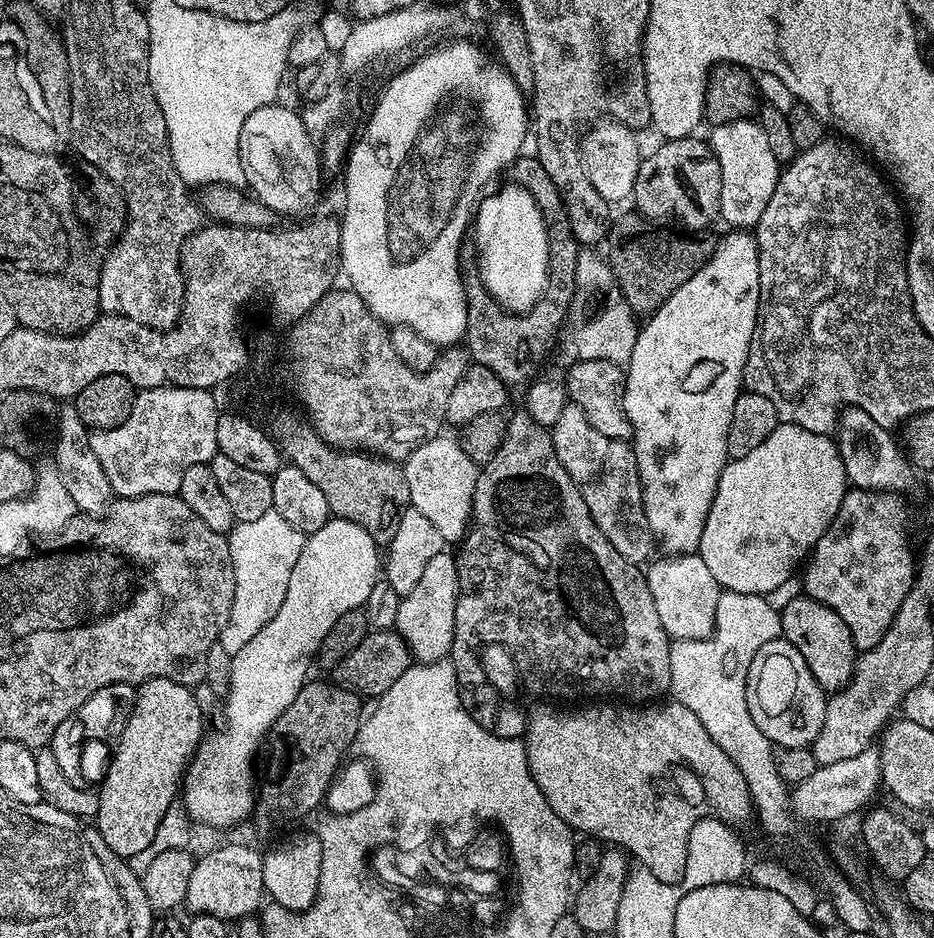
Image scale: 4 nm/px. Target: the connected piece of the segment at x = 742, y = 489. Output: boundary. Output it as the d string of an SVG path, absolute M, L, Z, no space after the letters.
M777 423L762 446L754 446L750 454L737 460L729 459L721 470L710 514L706 514L698 555L723 591L767 597L770 590L778 590L782 582L793 579L795 572L792 571L801 567L818 538L822 538L849 488L840 450L831 435Z

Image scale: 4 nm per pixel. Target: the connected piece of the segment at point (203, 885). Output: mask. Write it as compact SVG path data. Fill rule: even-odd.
M224 844L204 857L201 855L194 866L183 907L189 908L189 913L213 916L225 922L239 922L245 916L253 915L261 907L260 899L266 896L263 860L263 855L256 853L248 844Z

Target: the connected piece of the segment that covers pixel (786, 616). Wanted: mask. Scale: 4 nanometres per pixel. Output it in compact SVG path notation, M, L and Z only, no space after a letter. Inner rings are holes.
M806 594L794 597L786 607L779 609L779 613L781 637L788 640L802 658L806 658L806 666L810 666L810 674L814 674L820 689L831 694L844 688L854 674L858 655L850 626L846 626L830 606L811 600Z

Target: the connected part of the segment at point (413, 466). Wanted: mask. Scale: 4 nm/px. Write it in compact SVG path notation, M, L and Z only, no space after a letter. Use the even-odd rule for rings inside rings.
M441 434L419 444L403 461L402 467L410 490L409 505L434 522L434 530L442 534L445 545L456 546L463 541L470 527L478 466L455 439L447 440L446 436Z

